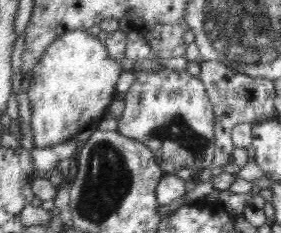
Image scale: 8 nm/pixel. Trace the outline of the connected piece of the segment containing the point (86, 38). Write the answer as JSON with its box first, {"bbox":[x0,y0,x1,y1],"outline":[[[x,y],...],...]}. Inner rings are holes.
{"bbox":[26,30,124,149],"outline":[[[86,30],[66,31],[58,39],[54,39],[35,65],[27,90],[31,105],[31,126],[26,131],[33,137],[35,147],[46,149],[66,143],[77,131],[96,126],[114,99],[116,82],[122,70],[124,71],[121,61],[109,56],[106,44]]]}

